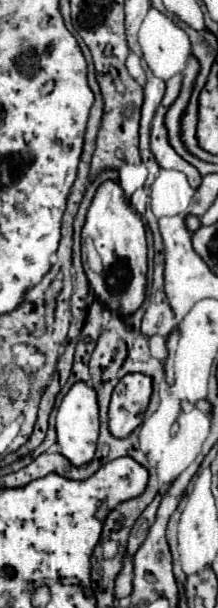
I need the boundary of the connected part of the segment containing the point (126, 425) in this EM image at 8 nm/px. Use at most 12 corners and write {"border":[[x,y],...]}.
{"border":[[126,374],[112,392],[110,434],[142,424],[152,380]]}

